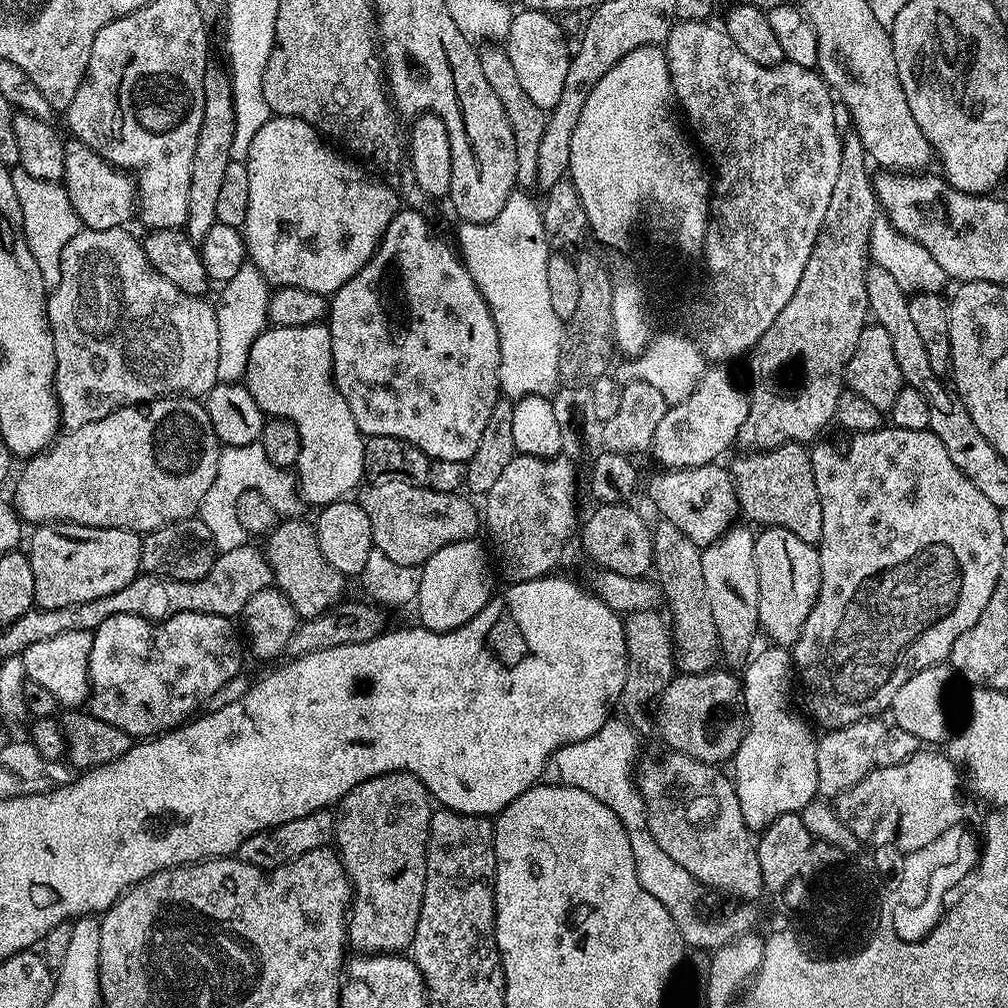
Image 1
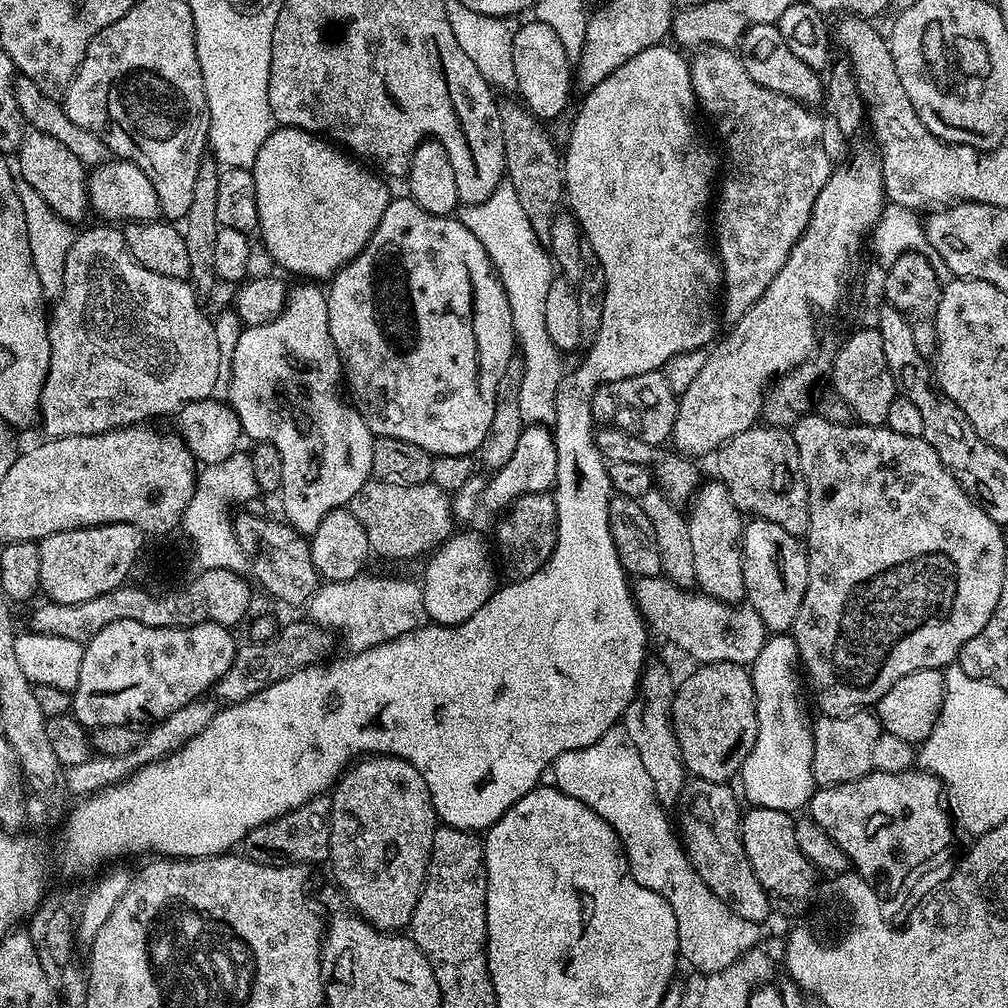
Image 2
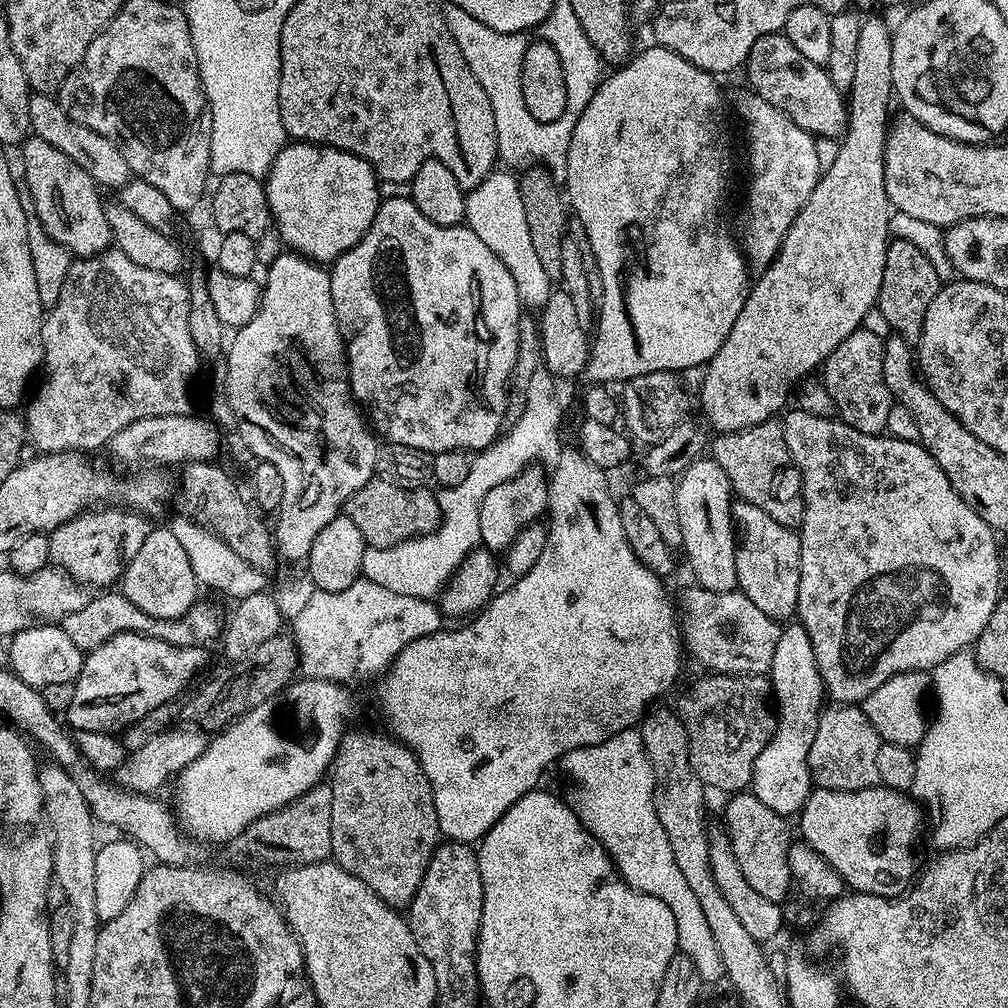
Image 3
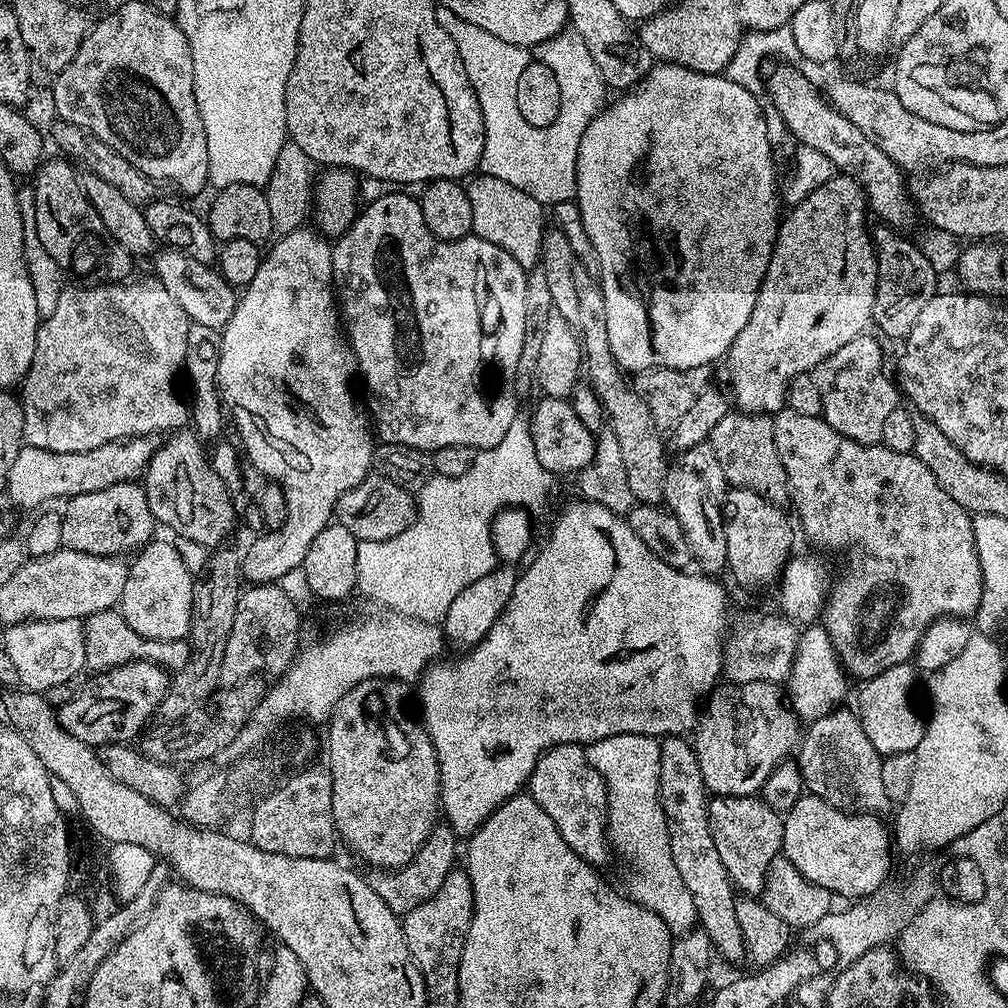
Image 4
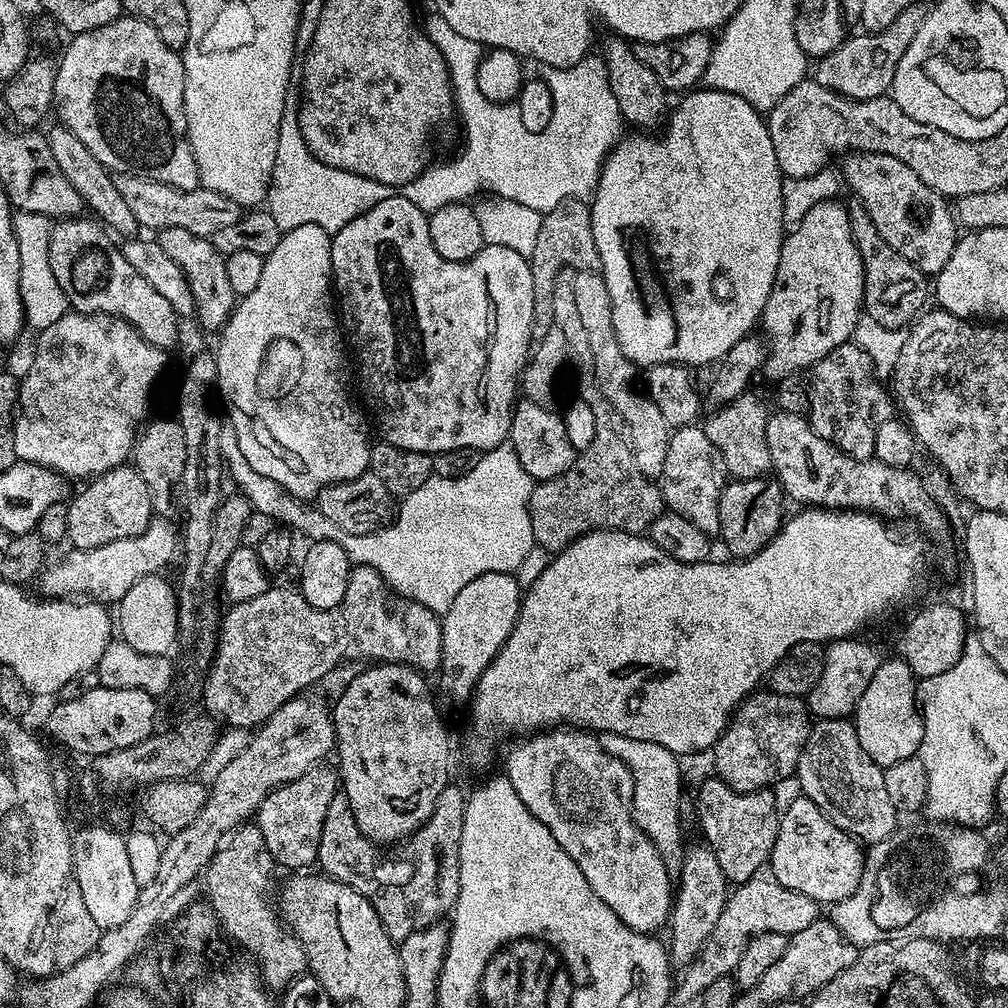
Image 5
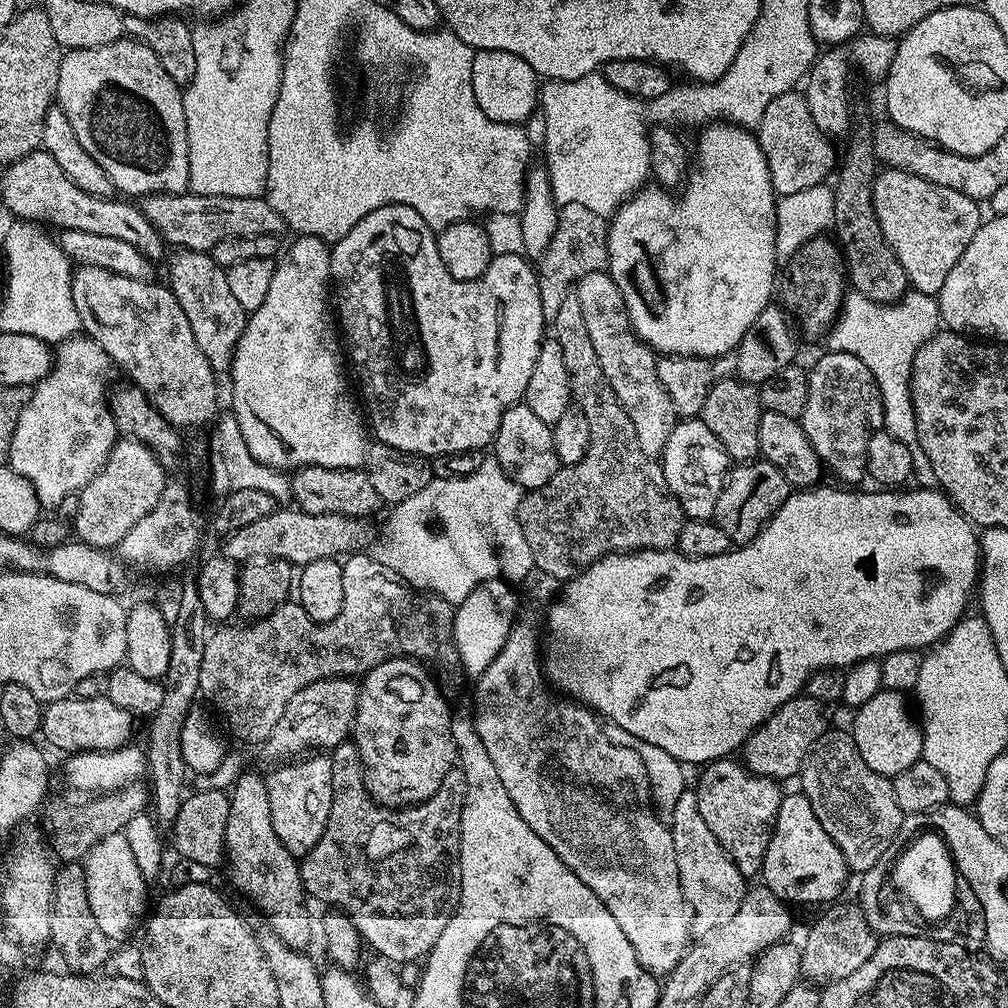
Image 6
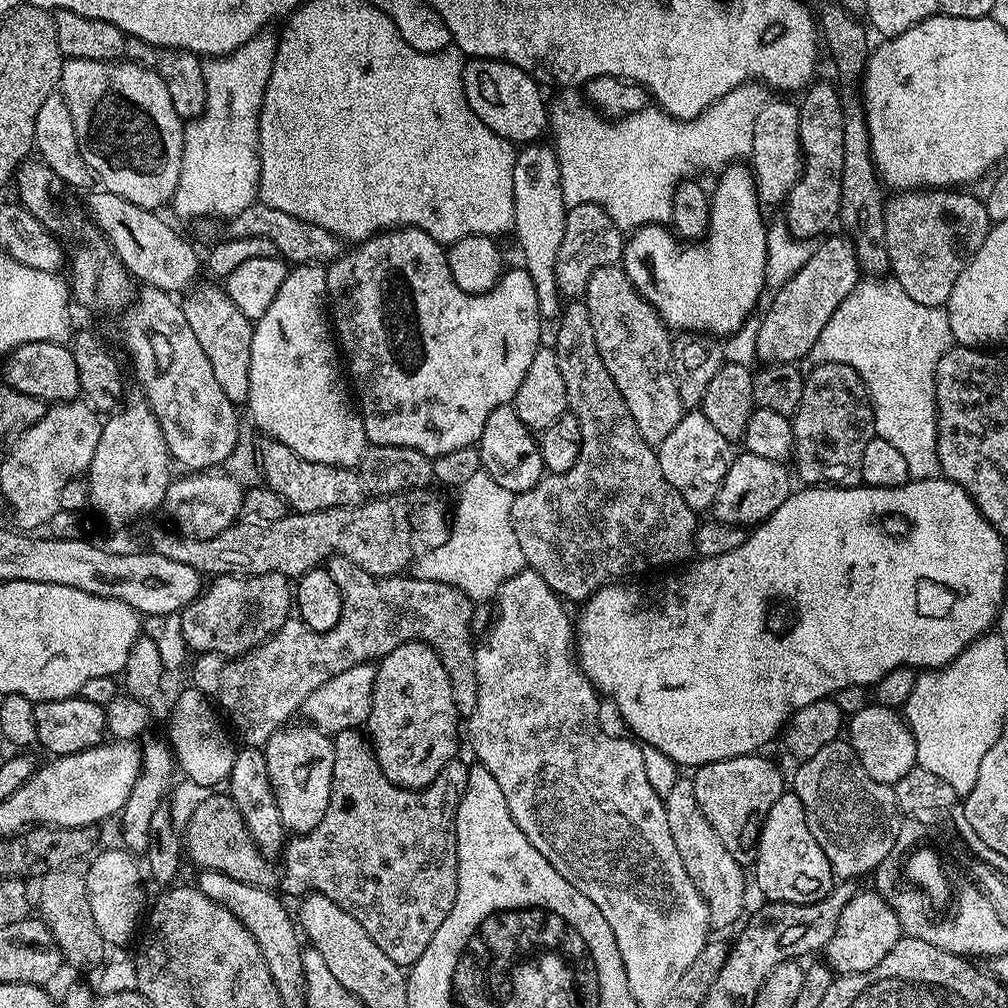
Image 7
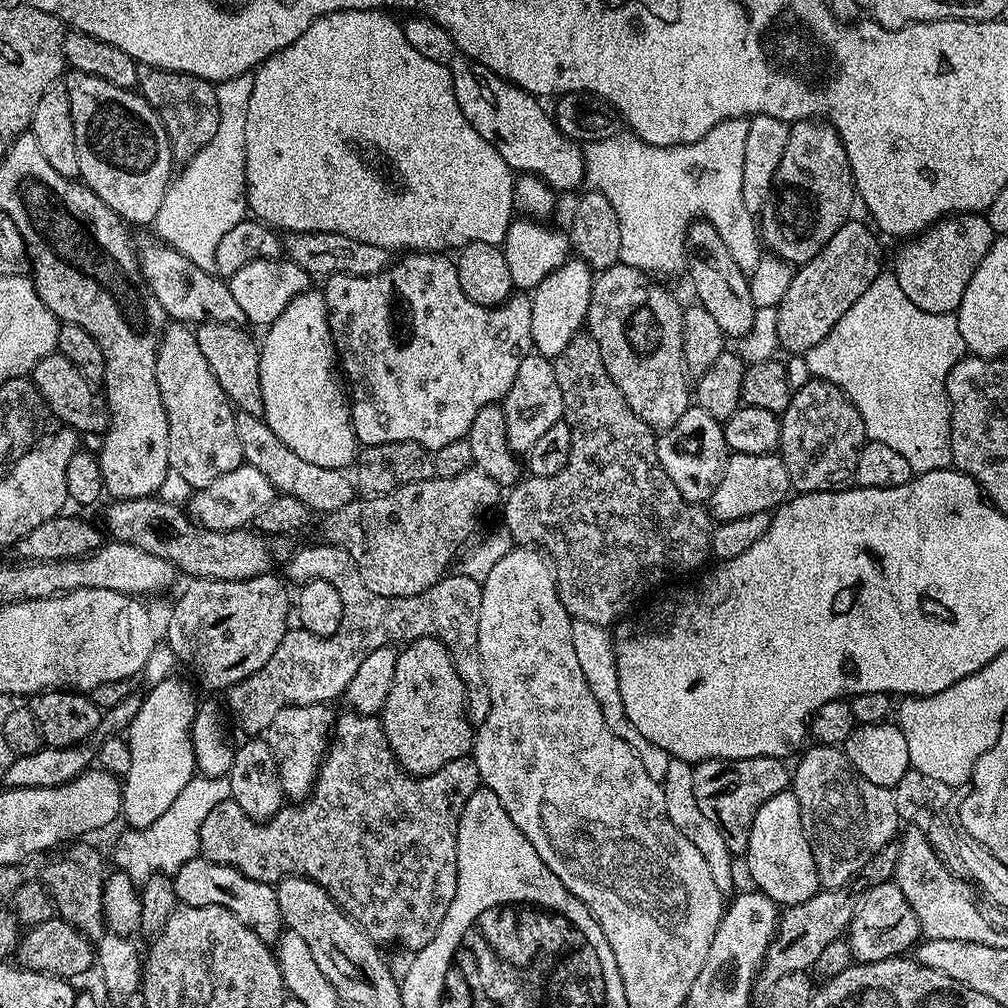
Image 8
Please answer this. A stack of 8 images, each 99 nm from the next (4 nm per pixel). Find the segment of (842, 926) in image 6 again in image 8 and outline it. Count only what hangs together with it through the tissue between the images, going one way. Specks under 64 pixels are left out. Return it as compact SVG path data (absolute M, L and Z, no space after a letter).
M895 882L873 884L867 891L864 900L862 896L857 903L856 912L852 915L852 921L846 933L853 961L873 964L879 960L888 960L892 956L904 956L907 948L911 949L922 936L918 918L910 902L906 902L906 894L898 890Z

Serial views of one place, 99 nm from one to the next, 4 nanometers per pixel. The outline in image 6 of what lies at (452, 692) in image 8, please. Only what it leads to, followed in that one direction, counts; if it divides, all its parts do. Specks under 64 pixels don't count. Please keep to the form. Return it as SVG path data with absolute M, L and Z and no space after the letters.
M396 656L393 660L382 662L371 668L369 672L363 673L356 693L356 721L352 724L350 736L360 755L360 764L364 768L364 785L377 804L383 804L386 808L403 808L409 804L421 804L422 801L431 798L438 790L438 786L442 786L442 778L457 763L456 743L452 740L454 712L453 709L448 709L448 704L444 699L446 699L445 693L439 683L430 675L429 669L417 661L408 659L407 656Z

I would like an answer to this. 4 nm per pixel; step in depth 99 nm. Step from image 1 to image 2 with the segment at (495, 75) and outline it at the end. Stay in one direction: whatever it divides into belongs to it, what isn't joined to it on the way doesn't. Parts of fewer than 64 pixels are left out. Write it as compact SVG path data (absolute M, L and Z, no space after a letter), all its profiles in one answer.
M513 100L499 101L506 180L518 193L518 203L522 210L526 210L526 218L530 218L530 226L534 226L534 234L546 246L550 242L550 226L554 226L554 218L561 211L566 196L562 156L559 151L552 149L552 144L544 133L545 125L523 103Z

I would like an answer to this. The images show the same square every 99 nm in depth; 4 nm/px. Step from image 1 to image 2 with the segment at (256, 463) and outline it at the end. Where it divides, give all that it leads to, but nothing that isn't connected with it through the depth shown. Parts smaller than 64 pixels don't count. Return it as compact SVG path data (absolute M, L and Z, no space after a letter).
M237 450L226 462L217 464L205 464L199 469L196 477L196 489L190 498L190 506L186 506L182 524L212 524L212 548L232 548L232 537L234 537L234 511L232 504L244 506L248 499L258 495L258 489L255 480L254 466L252 465L251 455Z

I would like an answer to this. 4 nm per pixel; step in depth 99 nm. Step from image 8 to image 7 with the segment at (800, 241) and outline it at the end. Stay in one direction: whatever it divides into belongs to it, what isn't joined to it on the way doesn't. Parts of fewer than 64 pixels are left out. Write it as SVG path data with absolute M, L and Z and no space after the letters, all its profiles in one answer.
M813 83L803 93L804 101L799 101L800 117L798 118L798 138L800 139L800 155L802 167L800 176L788 191L788 198L782 211L786 215L786 223L792 235L801 238L820 238L829 231L831 224L837 223L842 198L842 130L844 129L844 112L838 103L837 89L828 84Z

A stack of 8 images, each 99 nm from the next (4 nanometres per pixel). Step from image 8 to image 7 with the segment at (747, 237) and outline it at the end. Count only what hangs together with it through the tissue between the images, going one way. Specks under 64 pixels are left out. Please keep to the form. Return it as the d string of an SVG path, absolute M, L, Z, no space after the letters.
M749 82L730 89L716 104L692 120L676 120L667 112L649 106L624 115L621 120L610 120L589 106L576 90L564 90L548 108L548 128L554 141L558 166L562 174L562 198L565 204L593 204L602 206L606 214L620 228L631 234L647 224L667 225L672 218L674 190L685 180L700 178L707 172L719 174L730 164L751 157L754 146L754 118L766 106L770 96L763 84Z

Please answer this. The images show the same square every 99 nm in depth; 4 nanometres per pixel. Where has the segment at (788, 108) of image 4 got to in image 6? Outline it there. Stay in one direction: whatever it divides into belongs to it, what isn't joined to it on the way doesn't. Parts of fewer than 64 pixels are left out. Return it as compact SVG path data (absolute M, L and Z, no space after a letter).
M885 167L877 171L872 182L872 205L890 250L894 250L902 270L906 270L909 285L927 296L940 293L946 274L954 270L954 262L962 258L982 223L981 205L977 201L902 168Z

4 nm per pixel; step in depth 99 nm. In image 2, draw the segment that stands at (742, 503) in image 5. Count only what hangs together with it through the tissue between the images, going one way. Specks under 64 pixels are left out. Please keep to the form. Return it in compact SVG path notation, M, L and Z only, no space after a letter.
M749 519L742 541L744 595L772 634L784 634L795 625L808 585L808 549L801 537L791 536L769 520Z

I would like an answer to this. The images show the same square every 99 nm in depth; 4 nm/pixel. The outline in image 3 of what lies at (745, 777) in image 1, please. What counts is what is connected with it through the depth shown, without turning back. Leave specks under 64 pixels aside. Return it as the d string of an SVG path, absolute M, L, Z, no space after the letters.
M799 622L789 623L780 629L778 647L774 650L770 669L770 692L774 697L776 731L766 750L758 754L758 762L754 762L750 791L763 804L770 806L770 810L788 818L791 812L792 815L799 813L814 790L808 755L814 743L814 730L818 730L820 713L826 704L824 679L818 670L814 646L804 625Z

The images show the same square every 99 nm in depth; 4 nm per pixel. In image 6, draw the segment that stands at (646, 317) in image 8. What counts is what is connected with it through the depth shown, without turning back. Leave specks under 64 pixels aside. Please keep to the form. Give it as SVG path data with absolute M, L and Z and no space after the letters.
M607 271L587 272L577 282L574 294L578 298L578 306L582 306L586 331L590 333L590 343L598 353L602 374L606 374L606 382L610 382L622 410L630 414L630 422L634 422L634 434L638 434L638 446L642 446L642 454L653 458L663 457L666 438L670 438L676 428L678 413L674 410L674 402L670 402L670 394L666 394L666 390L662 390L662 382L658 382L657 353L653 352L649 344L643 344L636 337L626 302L622 302L622 294Z

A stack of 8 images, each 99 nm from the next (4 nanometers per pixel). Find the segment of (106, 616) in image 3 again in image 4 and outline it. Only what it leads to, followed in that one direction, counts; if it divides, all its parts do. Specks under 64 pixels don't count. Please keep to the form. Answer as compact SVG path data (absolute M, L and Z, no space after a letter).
M107 608L87 617L83 621L84 645L86 654L84 662L87 671L92 674L109 672L111 668L117 668L123 664L129 664L135 660L148 660L151 664L159 664L165 670L175 670L186 666L186 662L192 653L192 645L187 639L174 641L151 640L136 633L127 625L126 618L116 608Z

